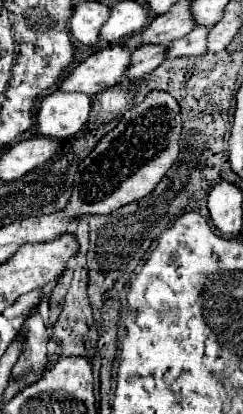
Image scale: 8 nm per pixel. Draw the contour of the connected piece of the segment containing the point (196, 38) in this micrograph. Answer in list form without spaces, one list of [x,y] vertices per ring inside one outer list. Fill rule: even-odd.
[[[196,27],[186,37],[168,43],[168,57],[182,57],[182,55],[204,55],[206,53],[206,37],[210,29]]]

